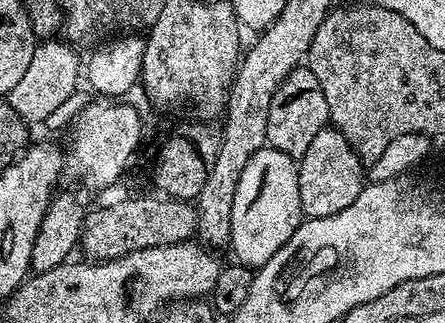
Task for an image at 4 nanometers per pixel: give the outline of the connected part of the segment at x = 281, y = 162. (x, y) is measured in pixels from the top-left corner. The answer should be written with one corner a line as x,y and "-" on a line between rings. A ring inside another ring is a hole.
270,146
254,152
253,158
246,163
238,179
233,198
232,229
230,230
230,251
238,263
257,270
269,260
293,236
302,224
304,212
299,198
298,163
292,156

